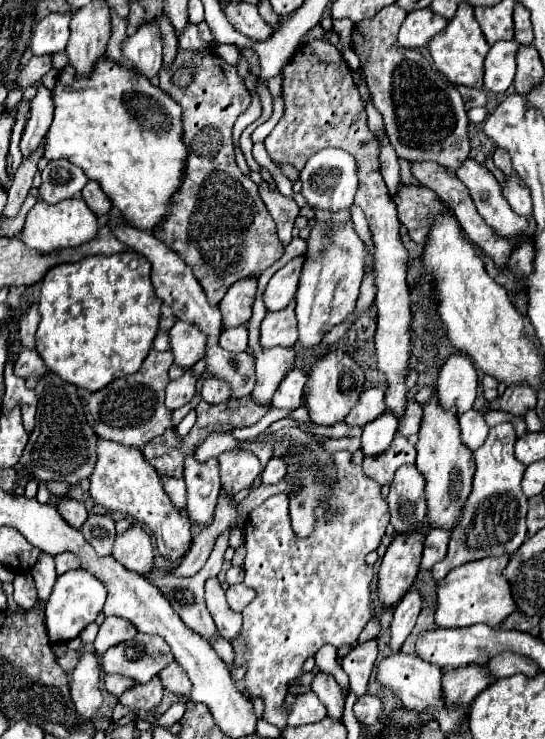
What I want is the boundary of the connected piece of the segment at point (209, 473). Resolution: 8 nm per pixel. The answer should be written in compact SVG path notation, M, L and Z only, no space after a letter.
M188 456L184 464L184 480L188 492L186 512L188 518L200 526L208 526L214 518L214 506L220 492L218 470L220 468L216 458L200 462L194 456Z

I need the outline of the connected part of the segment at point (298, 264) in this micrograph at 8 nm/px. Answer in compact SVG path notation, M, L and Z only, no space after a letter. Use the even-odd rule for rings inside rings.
M294 258L270 278L270 282L264 290L264 306L268 312L282 310L290 304L290 300L294 298L294 294L298 290L302 264L304 264L302 258Z

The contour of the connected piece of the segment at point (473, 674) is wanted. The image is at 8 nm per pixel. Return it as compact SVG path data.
M468 664L462 668L448 670L442 680L446 704L470 706L472 700L492 682L494 682L494 676L482 664Z

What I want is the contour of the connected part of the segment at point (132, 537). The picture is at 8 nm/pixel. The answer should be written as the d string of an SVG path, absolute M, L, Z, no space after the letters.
M130 526L126 532L116 534L112 556L126 568L146 574L152 566L152 542L140 526Z

